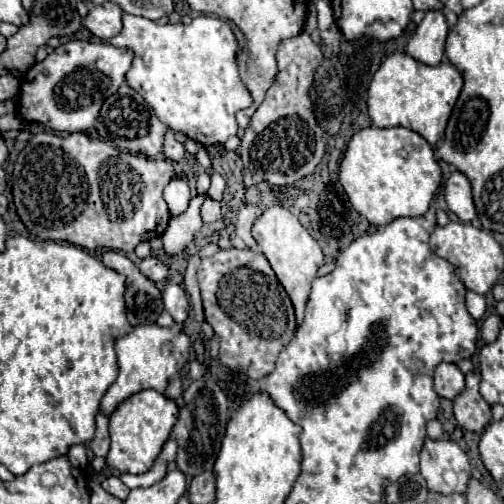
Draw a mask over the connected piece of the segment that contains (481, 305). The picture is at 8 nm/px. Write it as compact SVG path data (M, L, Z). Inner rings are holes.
M468 292L466 294L466 308L468 308L468 312L476 318L476 320L480 320L482 316L484 316L484 310L486 310L486 302L484 302L484 296L480 296L480 294L476 294L476 292Z

